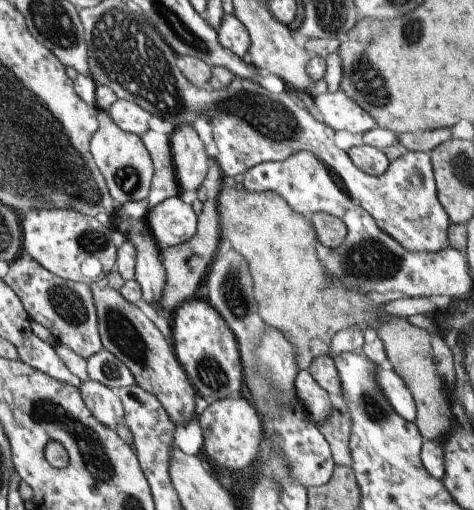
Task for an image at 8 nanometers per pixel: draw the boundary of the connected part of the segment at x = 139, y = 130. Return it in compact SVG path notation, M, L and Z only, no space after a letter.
M121 98L109 107L108 112L121 129L139 135L150 130L149 120L154 116L141 106Z

